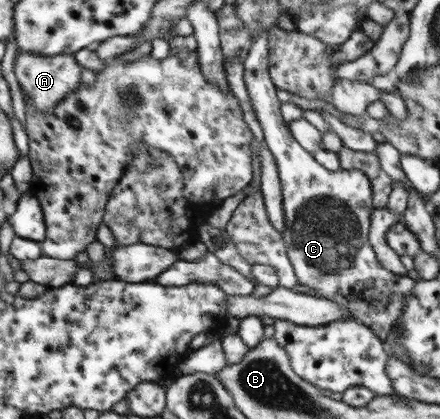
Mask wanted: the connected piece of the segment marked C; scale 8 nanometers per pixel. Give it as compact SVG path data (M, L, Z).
M270 28L258 32L252 40L251 52L243 61L244 81L251 99L253 111L264 133L264 144L272 152L281 181L282 203L285 214L286 230L282 233L286 243L287 257L299 278L300 285L314 288L314 297L324 297L340 304L349 312L355 313L354 319L370 327L381 339L388 332L406 307L407 298L412 292L412 282L382 268L376 260L372 247L368 244L370 214L375 209L374 187L370 177L360 169L347 169L343 166L336 171L322 167L291 134L288 124L280 114L280 101L276 97L276 87L270 75Z

